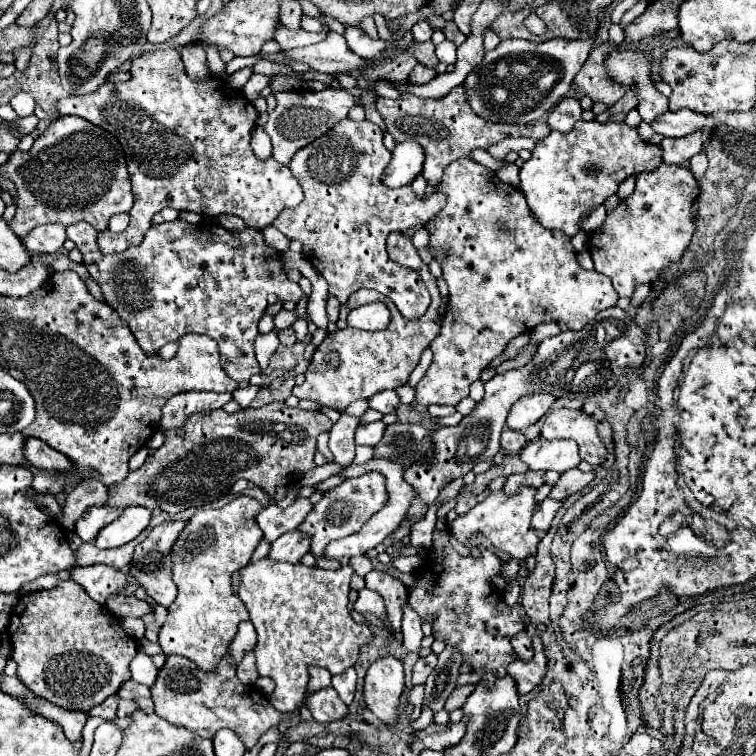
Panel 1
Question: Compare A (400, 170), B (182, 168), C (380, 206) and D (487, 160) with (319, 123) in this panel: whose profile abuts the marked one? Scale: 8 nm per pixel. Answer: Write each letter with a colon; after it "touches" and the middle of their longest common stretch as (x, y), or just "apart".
A: apart
B: touches (278, 161)
C: touches (315, 139)
D: apart

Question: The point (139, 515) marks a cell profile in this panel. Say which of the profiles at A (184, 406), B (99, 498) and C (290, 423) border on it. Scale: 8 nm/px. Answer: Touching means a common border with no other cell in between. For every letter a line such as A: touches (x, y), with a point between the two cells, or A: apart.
A: apart
B: apart
C: touches (138, 505)

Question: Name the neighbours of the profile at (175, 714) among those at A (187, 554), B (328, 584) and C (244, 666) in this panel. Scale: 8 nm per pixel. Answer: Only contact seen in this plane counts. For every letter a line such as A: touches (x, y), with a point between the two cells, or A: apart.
A: touches (196, 664)
B: touches (273, 705)
C: touches (240, 678)

